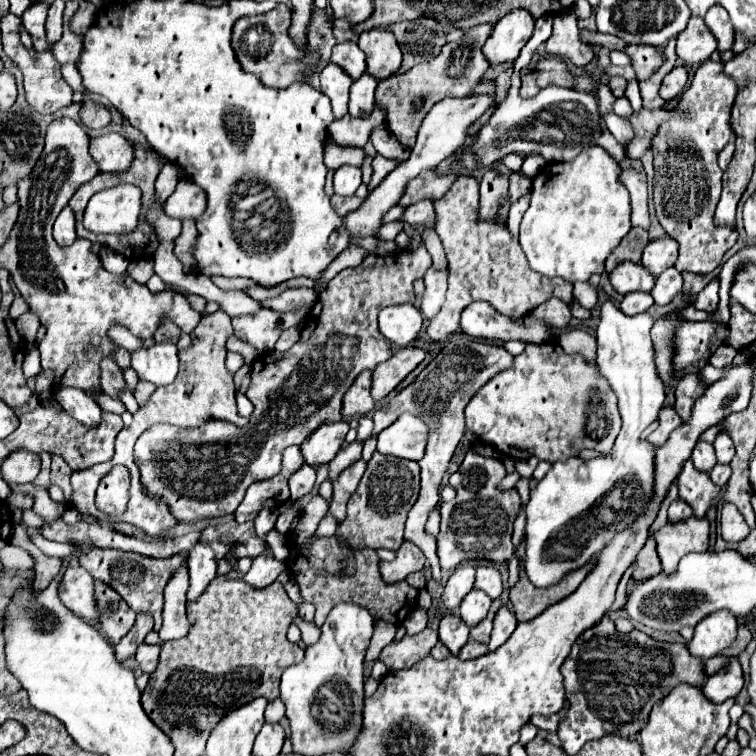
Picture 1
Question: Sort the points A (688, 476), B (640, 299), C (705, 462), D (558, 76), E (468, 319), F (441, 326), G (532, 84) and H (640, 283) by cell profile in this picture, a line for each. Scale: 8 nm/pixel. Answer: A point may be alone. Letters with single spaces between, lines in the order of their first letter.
A
B
C
D G
E
F
H

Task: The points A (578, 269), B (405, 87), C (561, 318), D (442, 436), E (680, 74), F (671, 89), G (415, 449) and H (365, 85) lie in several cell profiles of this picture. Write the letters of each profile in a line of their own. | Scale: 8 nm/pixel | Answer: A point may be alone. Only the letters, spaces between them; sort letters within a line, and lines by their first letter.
A
B
C
D
E F
G
H

